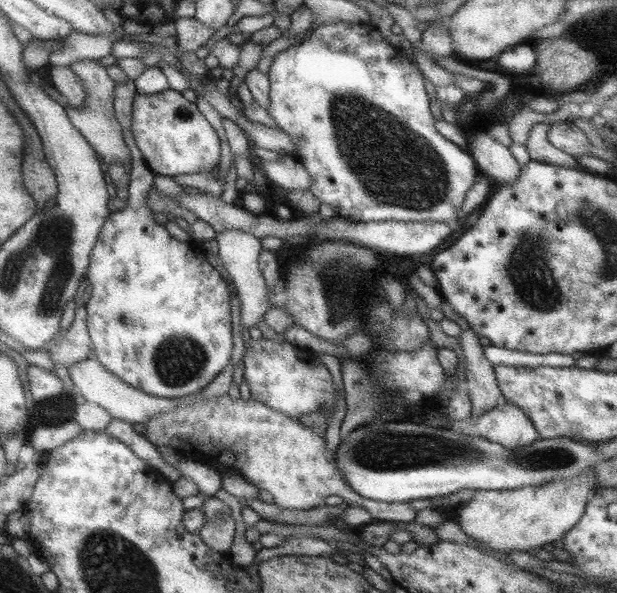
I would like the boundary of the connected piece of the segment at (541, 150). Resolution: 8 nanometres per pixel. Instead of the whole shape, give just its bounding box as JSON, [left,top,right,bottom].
[526,122,587,171]

